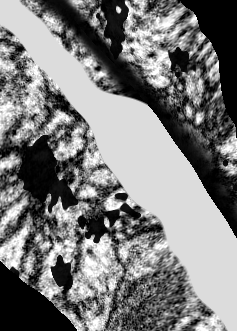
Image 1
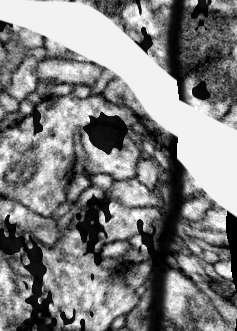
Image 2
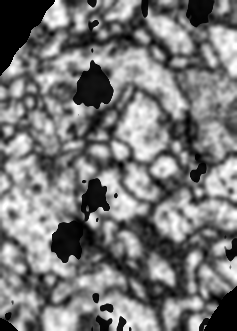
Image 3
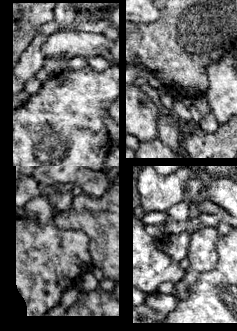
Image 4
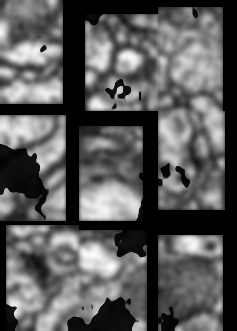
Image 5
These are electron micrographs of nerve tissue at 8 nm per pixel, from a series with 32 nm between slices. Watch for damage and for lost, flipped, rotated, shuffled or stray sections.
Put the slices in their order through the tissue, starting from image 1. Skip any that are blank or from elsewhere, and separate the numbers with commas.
1, 5, 3, 2, 4

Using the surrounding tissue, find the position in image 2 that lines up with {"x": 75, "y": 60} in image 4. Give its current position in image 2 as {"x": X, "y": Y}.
{"x": 64, "y": 86}

